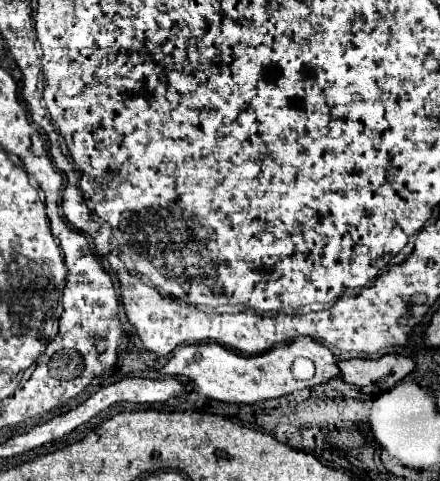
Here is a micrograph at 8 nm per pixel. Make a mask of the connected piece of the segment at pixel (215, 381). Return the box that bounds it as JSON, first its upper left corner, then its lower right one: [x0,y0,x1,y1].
[161,337,339,403]

